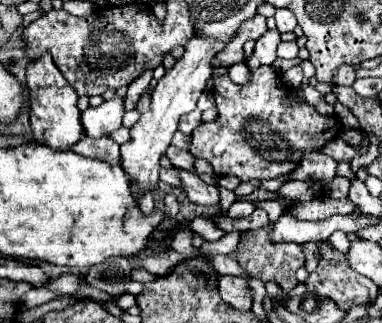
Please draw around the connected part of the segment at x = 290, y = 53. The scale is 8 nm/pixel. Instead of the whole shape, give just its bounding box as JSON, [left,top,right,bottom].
[278,42,298,58]

